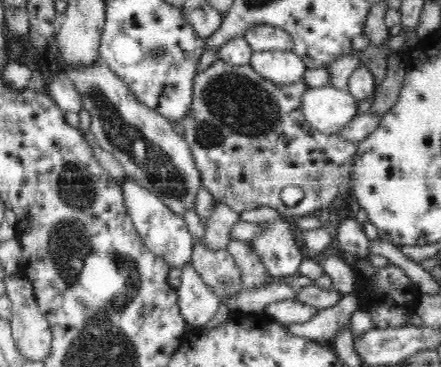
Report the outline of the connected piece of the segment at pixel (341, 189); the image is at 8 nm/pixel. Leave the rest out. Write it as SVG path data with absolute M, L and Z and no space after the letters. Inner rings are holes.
M219 57L207 69L195 75L191 111L181 120L181 124L194 156L196 170L200 172L202 186L216 202L226 204L236 213L266 205L289 219L294 215L314 216L316 211L331 209L343 198L351 198L358 144L344 141L338 134L325 135L306 122L301 109L306 87L305 80L289 84L274 83L256 73L249 63L235 66ZM290 186L300 187L304 192L303 198L293 206L287 206L280 198L283 189Z

